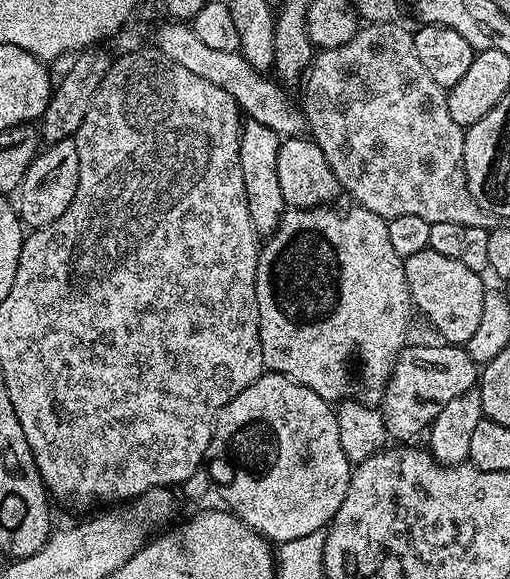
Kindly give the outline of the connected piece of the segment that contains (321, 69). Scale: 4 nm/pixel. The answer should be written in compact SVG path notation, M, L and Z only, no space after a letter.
M397 22L391 24L366 23L364 26L358 27L355 38L351 38L351 42L343 42L343 46L327 48L314 55L307 79L304 81L304 84L306 83L305 104L303 103L305 123L311 133L311 139L317 143L319 150L323 150L323 158L327 158L327 162L331 166L335 178L341 183L342 189L346 193L350 192L357 199L354 201L360 207L371 210L371 214L379 214L386 222L399 218L403 214L415 214L415 218L423 218L429 224L459 222L463 226L479 226L490 229L494 227L494 217L488 216L475 202L475 198L471 198L471 190L467 190L467 178L461 165L465 129L461 127L459 122L455 122L455 118L451 118L451 110L447 110L446 89L441 88L439 82L435 82L435 78L431 78L431 74L427 74L423 62L419 62L419 54L415 54L413 32L410 29L400 28L401 26Z

